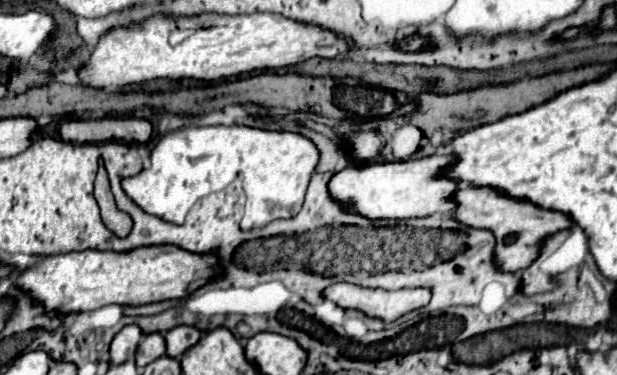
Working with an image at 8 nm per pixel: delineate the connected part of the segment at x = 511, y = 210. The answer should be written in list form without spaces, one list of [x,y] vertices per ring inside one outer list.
[[[462,182],[454,200],[458,202],[456,208],[456,220],[460,220],[466,226],[472,228],[488,228],[496,236],[496,260],[500,270],[504,272],[518,272],[528,268],[538,256],[540,248],[546,242],[546,238],[554,236],[556,232],[572,228],[572,220],[554,210],[544,210],[528,200],[512,198],[496,188],[488,186],[472,186],[470,182]]]

